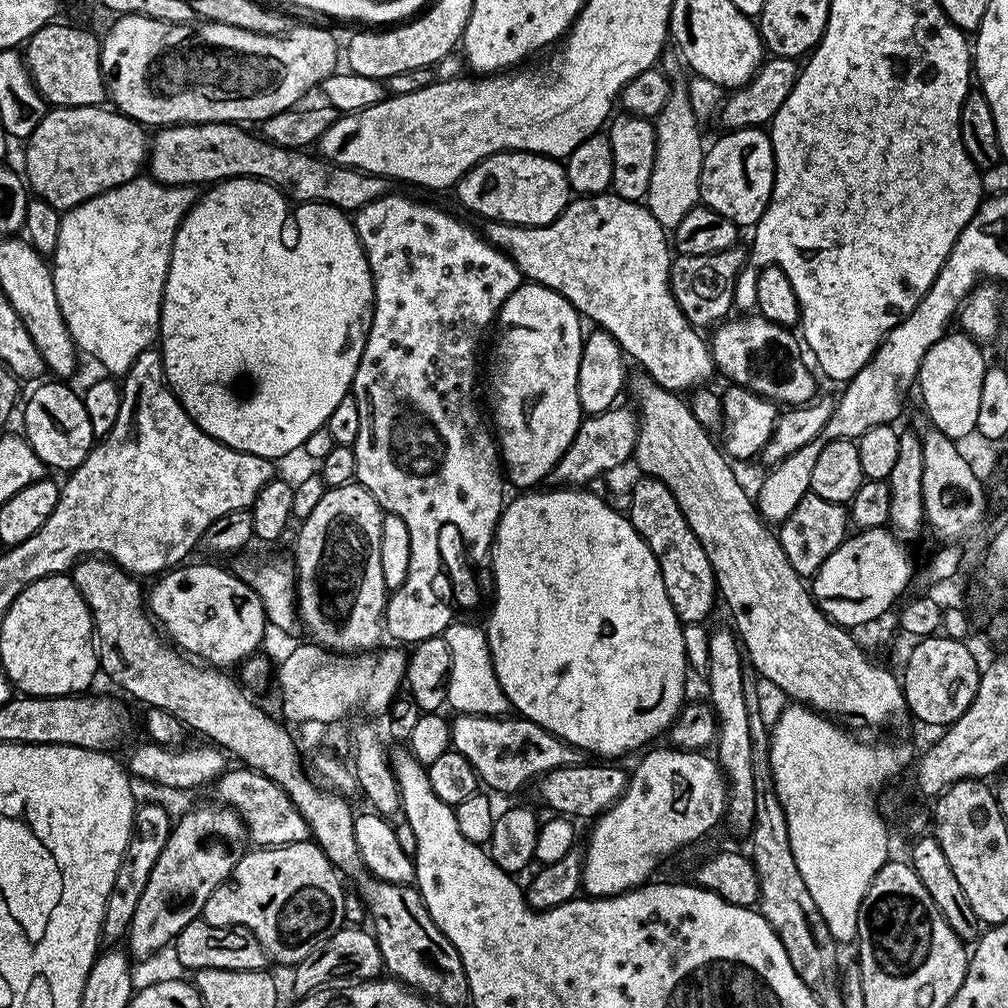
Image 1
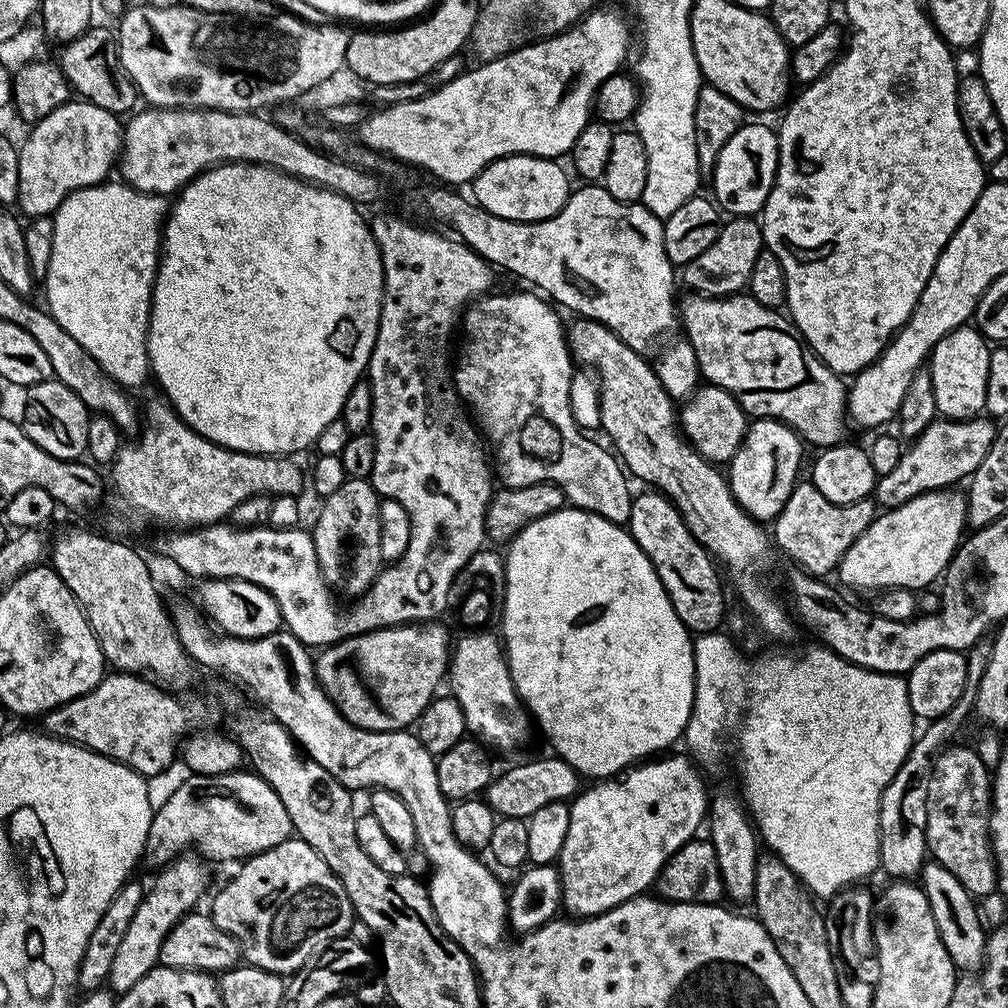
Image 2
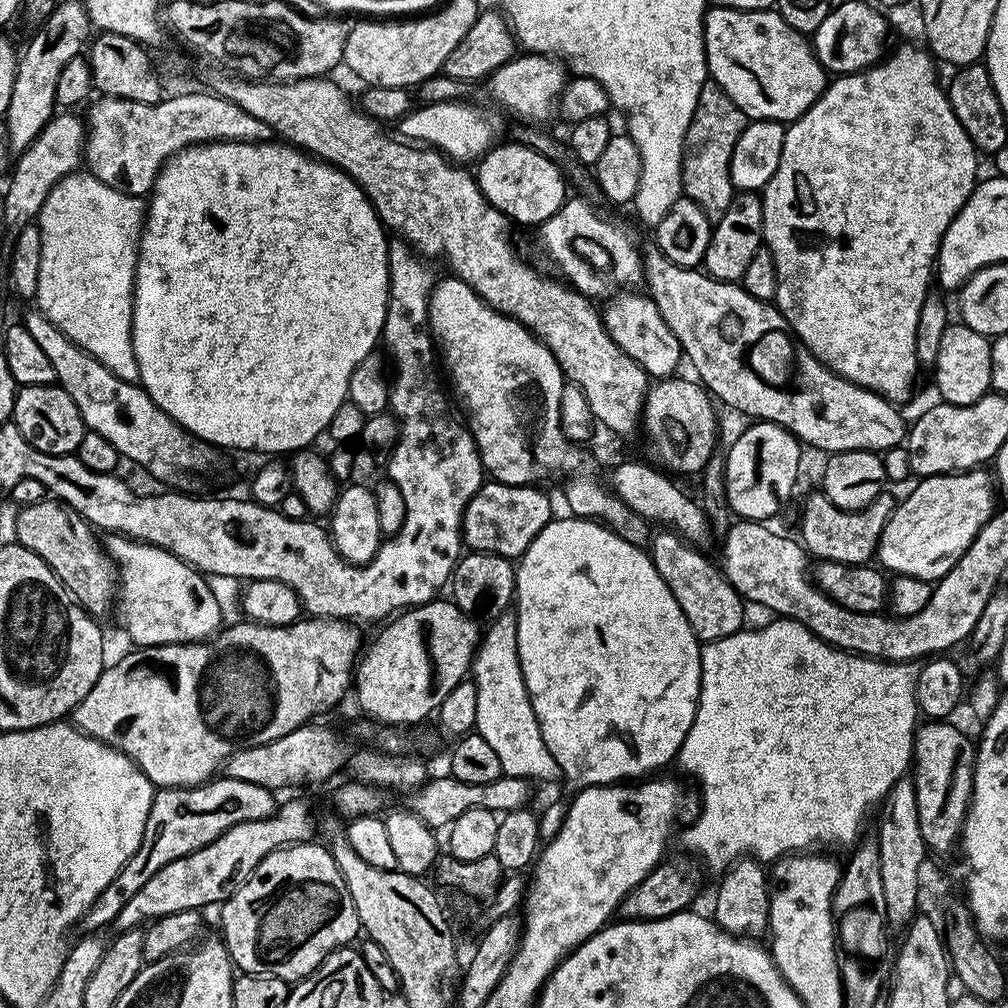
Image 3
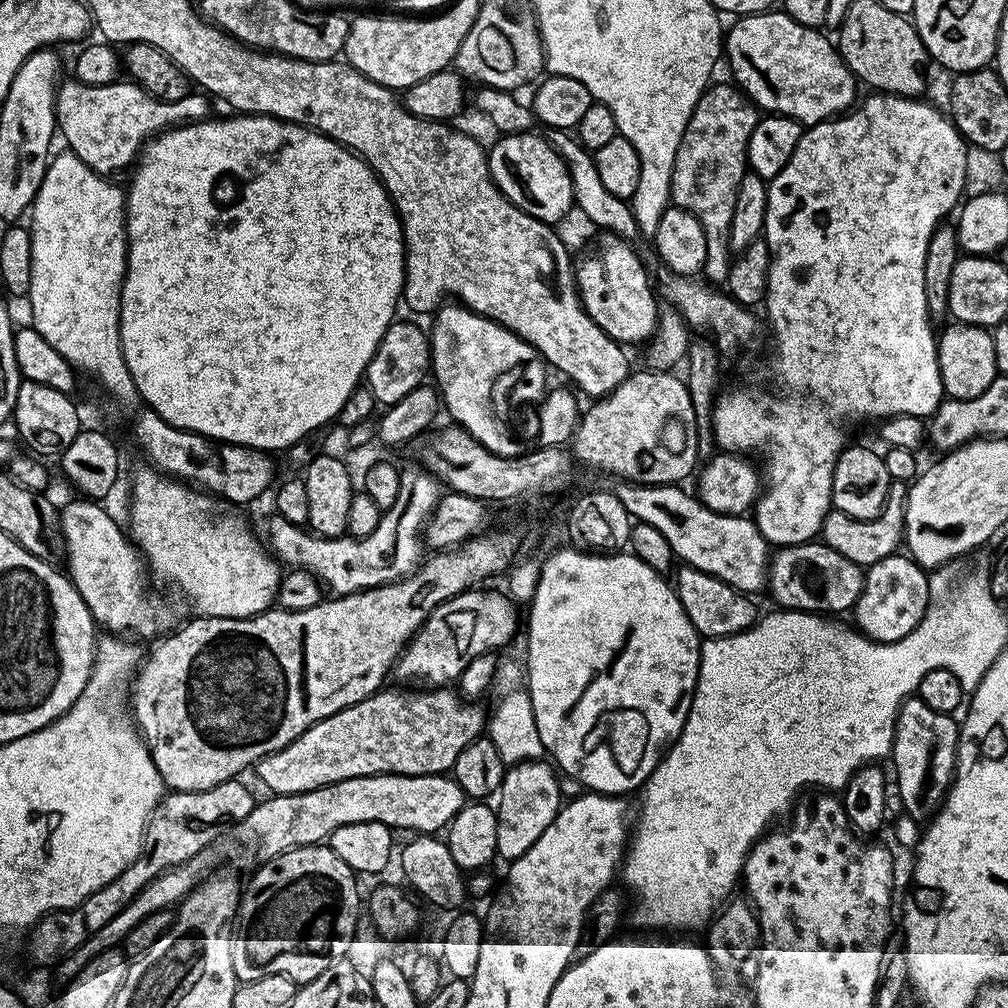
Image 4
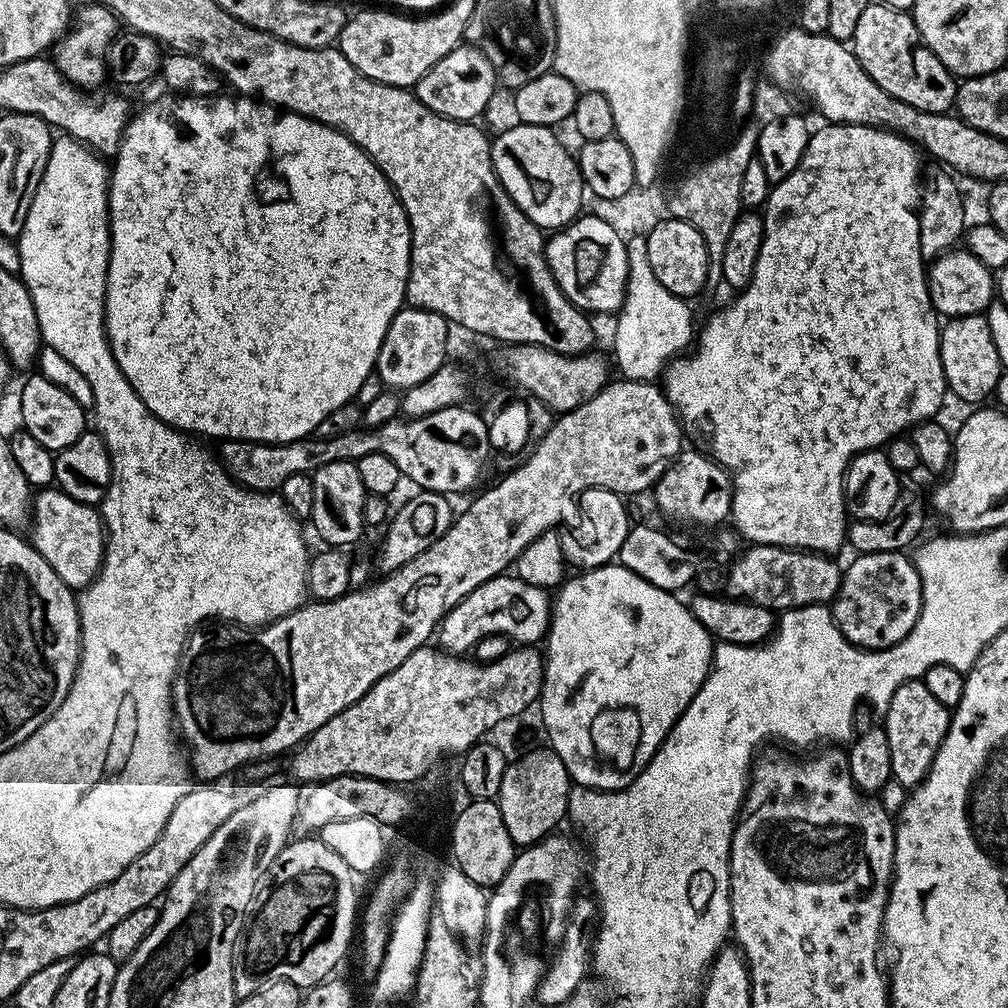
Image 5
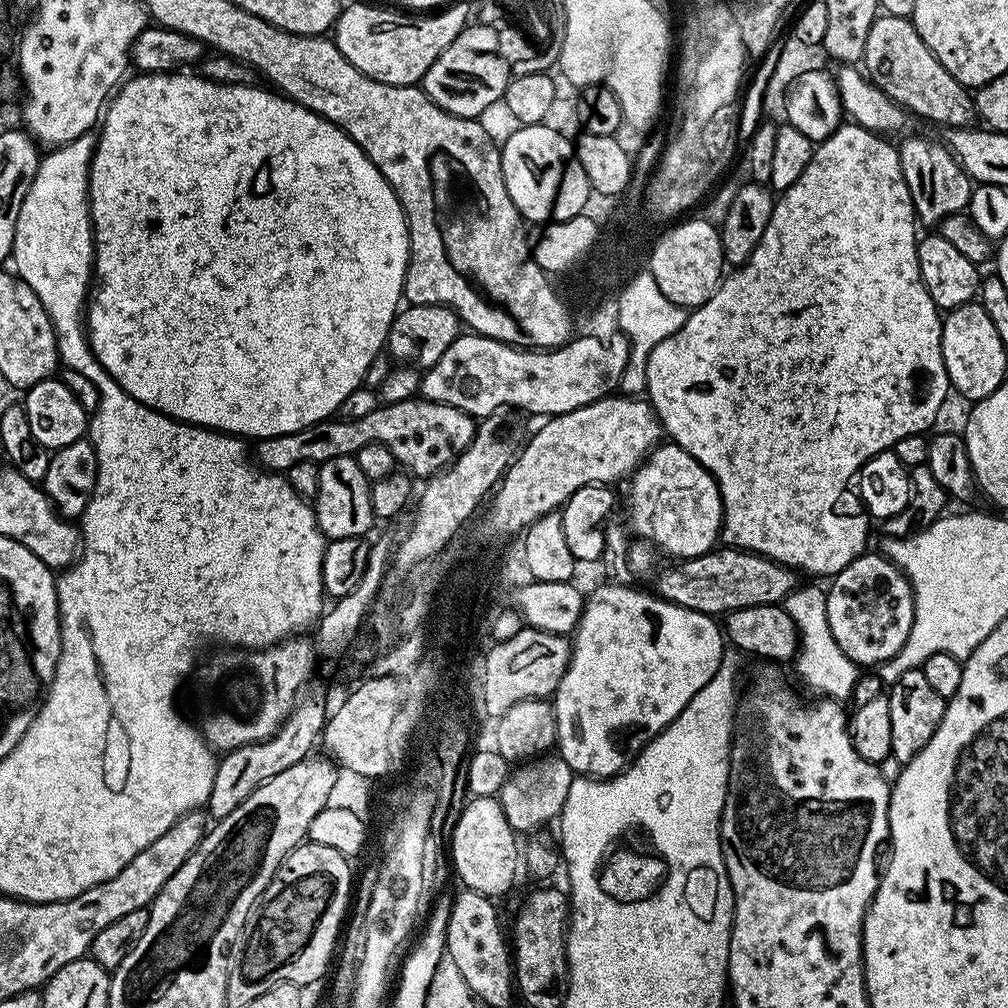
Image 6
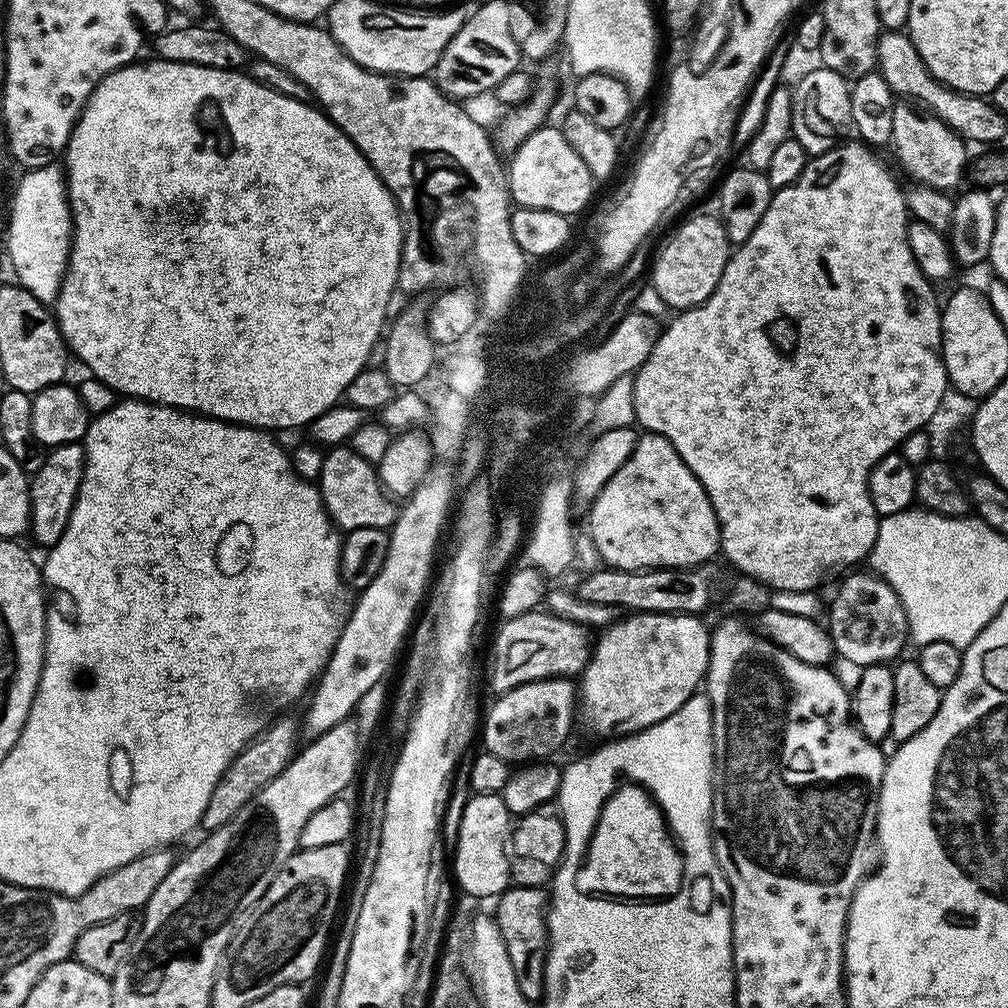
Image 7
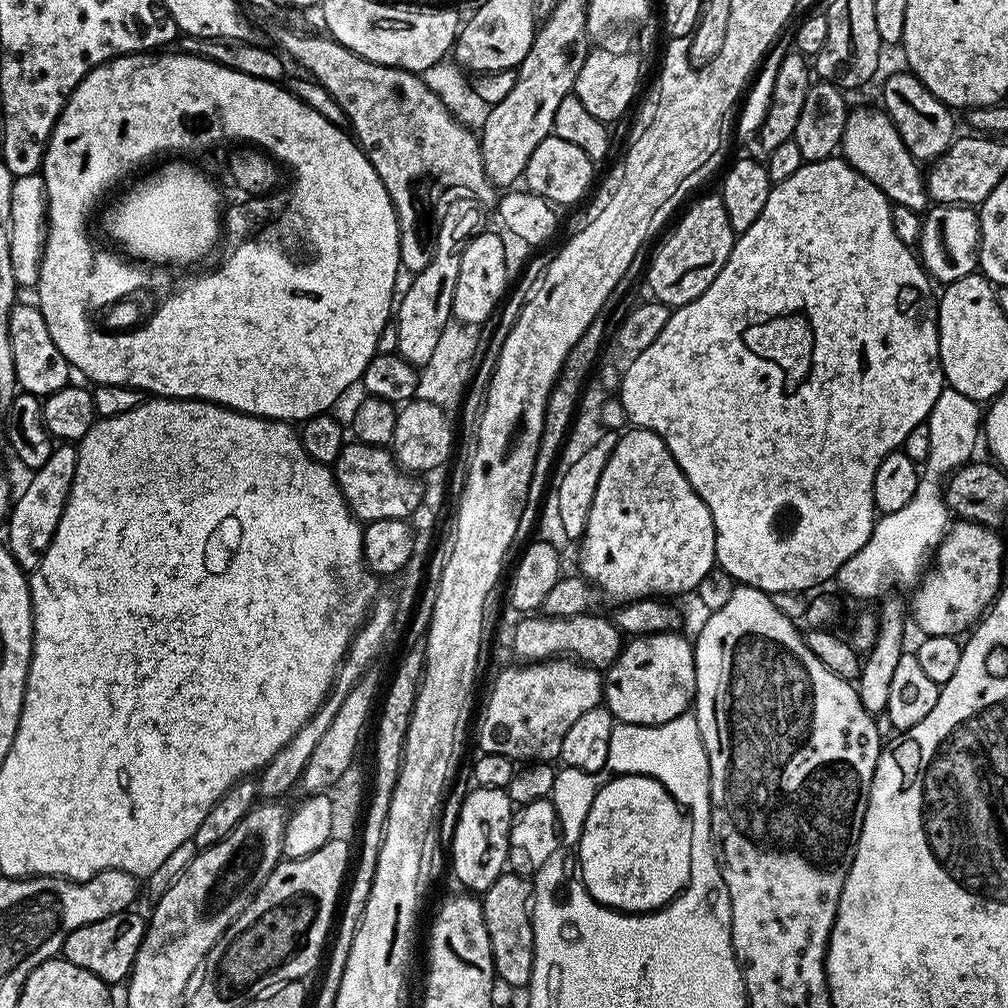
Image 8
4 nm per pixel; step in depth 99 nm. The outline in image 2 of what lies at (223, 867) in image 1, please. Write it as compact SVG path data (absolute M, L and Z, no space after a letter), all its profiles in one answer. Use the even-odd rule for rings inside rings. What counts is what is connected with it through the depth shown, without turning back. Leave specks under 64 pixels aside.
M181 854L155 873L156 881L152 888L150 884L145 891L142 906L138 906L138 911L134 913L110 966L107 987L113 993L129 992L134 986L138 986L138 982L142 982L142 978L146 978L146 974L150 974L152 968L160 964L160 951L162 942L166 942L166 934L170 934L176 923L199 905L196 903L203 898L204 891L208 888L207 866L209 867L199 855Z

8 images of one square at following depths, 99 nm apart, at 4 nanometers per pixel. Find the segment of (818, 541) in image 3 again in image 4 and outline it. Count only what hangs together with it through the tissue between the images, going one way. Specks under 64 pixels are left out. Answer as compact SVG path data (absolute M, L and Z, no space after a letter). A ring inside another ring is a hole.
M893 480L892 485L888 488L884 508L877 516L869 520L855 520L850 518L850 514L829 510L820 526L819 539L826 546L838 550L842 558L850 558L850 562L859 564L861 568L867 570L872 564L893 555L901 547L904 539L904 515L906 514L908 490L909 485L905 481Z

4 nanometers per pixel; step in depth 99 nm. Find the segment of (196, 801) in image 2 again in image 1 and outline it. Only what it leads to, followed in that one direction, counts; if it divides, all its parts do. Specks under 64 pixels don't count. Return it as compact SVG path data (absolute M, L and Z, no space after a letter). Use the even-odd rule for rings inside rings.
M236 766L236 769L225 771L219 780L215 781L215 799L223 807L232 809L244 824L244 830L249 841L261 848L280 848L283 844L297 844L308 840L310 833L306 818L298 814L298 810L290 802L290 798L270 778L261 772L250 768Z

